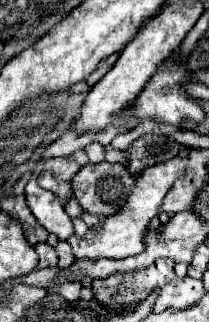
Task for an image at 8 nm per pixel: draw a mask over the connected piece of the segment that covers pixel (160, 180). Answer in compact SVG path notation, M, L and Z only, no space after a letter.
M176 156L172 160L166 162L158 162L150 168L146 168L140 178L136 180L134 190L130 192L128 204L124 206L124 210L120 210L118 214L114 214L112 218L104 220L104 228L100 232L96 232L94 228L90 230L90 236L78 238L76 234L68 238L68 244L72 246L72 252L76 258L128 258L128 256L136 256L144 250L146 246L146 232L148 232L148 224L154 216L160 214L160 204L164 200L164 196L168 194L168 190L174 186L174 182L184 176L186 172L186 164L188 158Z

